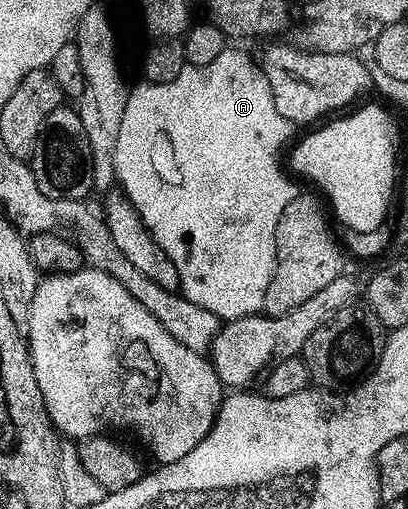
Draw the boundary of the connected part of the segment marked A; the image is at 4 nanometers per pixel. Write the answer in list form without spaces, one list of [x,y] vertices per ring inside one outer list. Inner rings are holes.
[[[228,49],[209,61],[204,67],[184,66],[181,73],[168,83],[140,82],[140,87],[130,88],[121,129],[117,136],[115,157],[115,177],[127,200],[135,206],[147,232],[161,245],[161,249],[173,261],[179,278],[179,291],[193,305],[201,305],[201,309],[209,309],[221,321],[244,319],[247,315],[258,315],[263,310],[265,289],[269,289],[269,281],[275,268],[275,234],[277,221],[281,221],[281,213],[285,213],[285,205],[293,201],[297,188],[283,176],[279,168],[279,150],[287,143],[293,131],[293,124],[277,113],[277,105],[273,105],[273,93],[269,89],[269,81],[263,75],[263,68],[255,63],[243,51]]]

